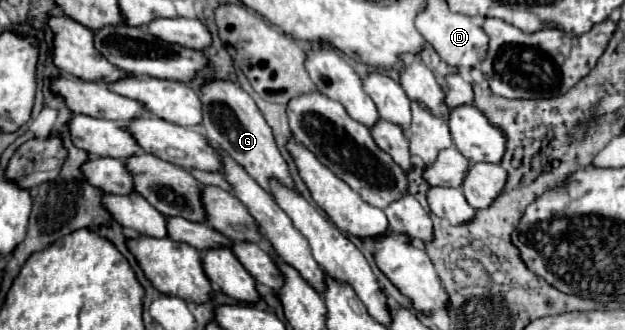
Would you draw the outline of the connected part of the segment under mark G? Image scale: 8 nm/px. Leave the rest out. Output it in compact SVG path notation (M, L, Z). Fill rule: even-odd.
M211 82L203 90L203 132L211 138L215 146L219 146L225 154L229 154L239 166L245 168L245 172L265 190L271 194L269 182L277 180L285 184L287 188L295 190L293 176L289 172L289 166L285 158L281 156L277 142L273 138L271 126L265 122L263 114L255 106L253 98L233 82Z

